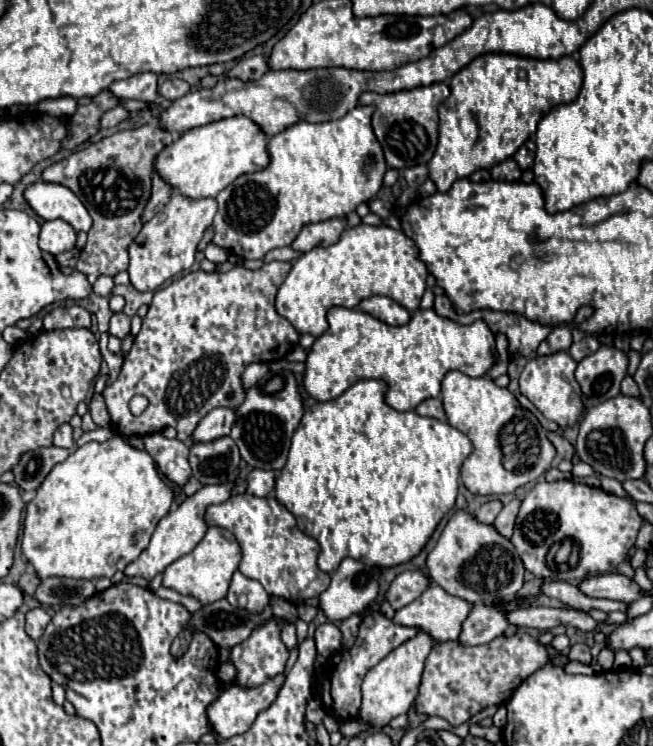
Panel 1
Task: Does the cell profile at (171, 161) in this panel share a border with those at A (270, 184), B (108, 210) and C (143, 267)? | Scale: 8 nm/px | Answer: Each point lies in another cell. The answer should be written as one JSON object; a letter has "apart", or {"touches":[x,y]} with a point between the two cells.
{"A":{"touches":[249,173]},"B":{"touches":[161,151]},"C":{"touches":[194,198]}}

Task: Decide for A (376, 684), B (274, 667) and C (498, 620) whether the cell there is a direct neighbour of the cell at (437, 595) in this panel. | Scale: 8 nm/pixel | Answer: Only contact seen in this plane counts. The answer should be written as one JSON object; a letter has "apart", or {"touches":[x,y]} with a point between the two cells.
{"A":{"touches":[429,634]},"B":"apart","C":{"touches":[463,621]}}

